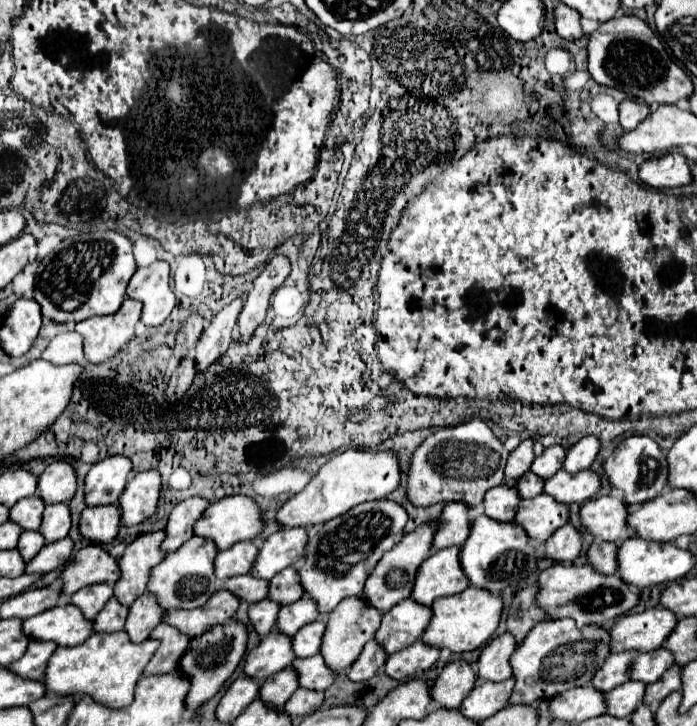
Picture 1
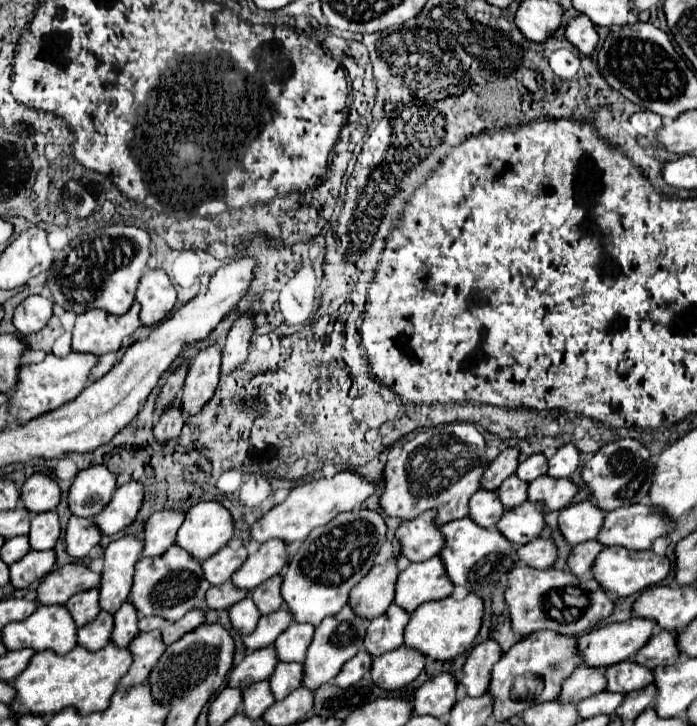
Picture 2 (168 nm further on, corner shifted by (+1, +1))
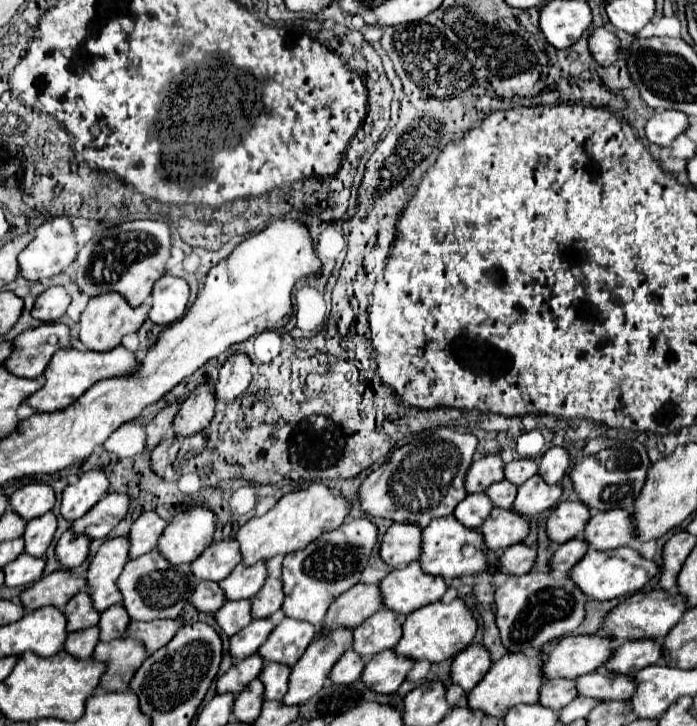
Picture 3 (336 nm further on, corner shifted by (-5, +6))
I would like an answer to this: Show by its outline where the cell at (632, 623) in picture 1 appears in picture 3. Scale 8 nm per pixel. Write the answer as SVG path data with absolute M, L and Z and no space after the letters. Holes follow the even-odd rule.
M582 634L562 638L544 664L546 678L578 678L604 666L612 656L612 636Z

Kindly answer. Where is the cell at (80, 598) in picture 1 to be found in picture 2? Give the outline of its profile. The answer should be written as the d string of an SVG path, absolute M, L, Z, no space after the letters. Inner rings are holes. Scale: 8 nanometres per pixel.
M88 589L88 591L84 591L84 593L76 593L76 595L66 603L66 609L68 609L68 613L72 615L76 627L88 625L90 621L96 619L96 615L100 613L100 607L98 607L96 597L98 597L96 589Z

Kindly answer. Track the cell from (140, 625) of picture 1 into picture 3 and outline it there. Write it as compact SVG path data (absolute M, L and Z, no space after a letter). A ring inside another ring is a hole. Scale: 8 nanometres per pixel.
M122 604L108 608L106 612L100 614L100 622L98 622L100 640L110 642L110 640L124 638L128 624L130 624L130 616L126 616L126 608L122 608Z

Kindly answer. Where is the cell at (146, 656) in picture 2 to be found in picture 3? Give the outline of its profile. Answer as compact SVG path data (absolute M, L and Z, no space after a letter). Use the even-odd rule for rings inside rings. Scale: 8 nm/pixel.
M120 638L112 642L100 642L94 650L94 658L108 664L108 670L100 680L100 688L110 692L130 690L130 680L146 656L148 652L142 648L142 644L138 644L138 640Z

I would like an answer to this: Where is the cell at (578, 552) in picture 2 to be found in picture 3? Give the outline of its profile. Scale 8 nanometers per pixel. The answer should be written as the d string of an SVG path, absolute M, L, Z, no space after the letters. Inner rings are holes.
M574 538L574 540L562 544L558 548L558 552L554 554L554 558L550 560L550 568L568 574L570 568L574 568L574 564L578 564L578 560L582 560L582 556L584 556L584 552L588 552L588 548L590 546L586 546L586 540L582 540L582 538Z

